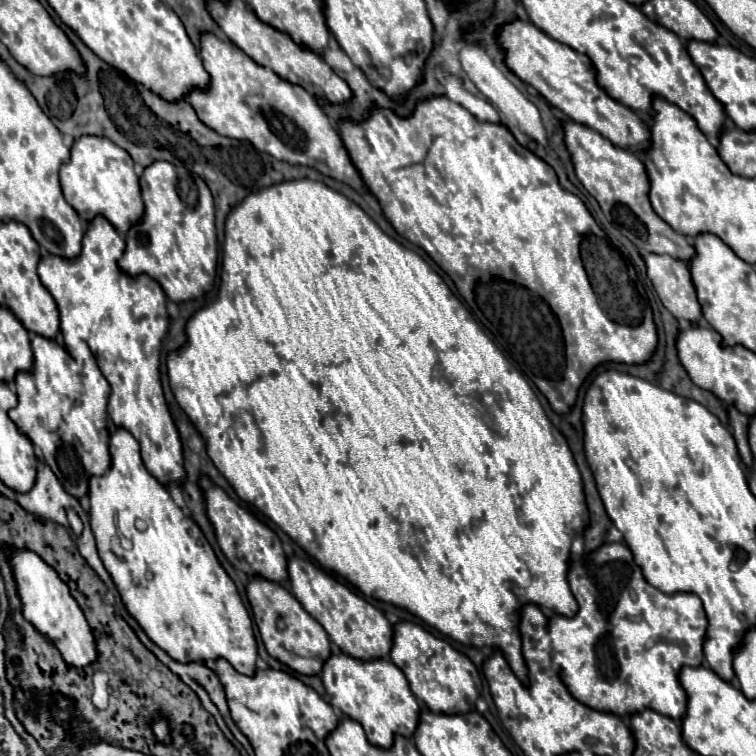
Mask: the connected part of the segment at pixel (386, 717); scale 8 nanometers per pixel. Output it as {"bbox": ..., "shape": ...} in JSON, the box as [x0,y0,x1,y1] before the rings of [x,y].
{"bbox":[322,654,422,748],"shape":[[[332,654],[324,664],[322,682],[326,694],[330,696],[330,704],[338,708],[344,716],[356,720],[372,746],[376,748],[392,748],[394,736],[400,734],[404,738],[412,738],[422,714],[422,706],[412,694],[406,676],[400,668],[396,668],[390,660],[356,660],[346,654]]]}

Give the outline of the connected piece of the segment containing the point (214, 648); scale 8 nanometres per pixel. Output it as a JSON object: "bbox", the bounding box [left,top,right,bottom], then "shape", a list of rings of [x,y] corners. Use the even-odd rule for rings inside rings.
{"bbox":[90,428,258,674],"shape":[[[116,428],[116,432],[110,436],[110,454],[112,468],[102,476],[90,478],[90,524],[104,568],[112,576],[126,610],[142,626],[146,636],[176,662],[206,662],[224,658],[238,672],[254,674],[258,648],[252,620],[234,582],[220,566],[212,546],[196,522],[184,518],[166,486],[162,486],[146,470],[140,458],[140,444],[128,430]],[[120,532],[132,542],[132,550],[124,550],[120,546]]]}

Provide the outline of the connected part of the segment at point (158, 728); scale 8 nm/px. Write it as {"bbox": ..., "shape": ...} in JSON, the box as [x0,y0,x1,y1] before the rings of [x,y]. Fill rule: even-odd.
{"bbox":[152,720,170,744],"shape":[[[156,720],[154,724],[152,724],[152,730],[154,730],[154,734],[156,734],[156,738],[162,742],[162,744],[168,744],[170,742],[170,732],[168,732],[168,724],[166,724],[166,720]]]}

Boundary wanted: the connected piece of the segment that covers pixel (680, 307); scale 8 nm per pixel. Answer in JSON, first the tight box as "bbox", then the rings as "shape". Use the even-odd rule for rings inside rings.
{"bbox":[644,254,702,324],"shape":[[[648,254],[644,262],[648,268],[648,278],[652,280],[662,304],[674,314],[676,320],[696,324],[702,310],[696,298],[696,288],[692,286],[692,276],[688,274],[688,264],[666,254]]]}

